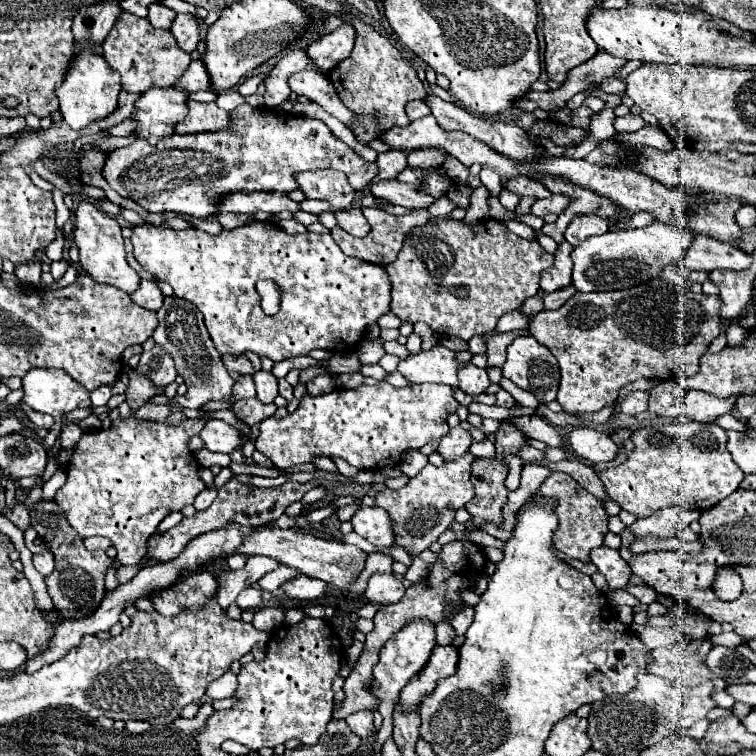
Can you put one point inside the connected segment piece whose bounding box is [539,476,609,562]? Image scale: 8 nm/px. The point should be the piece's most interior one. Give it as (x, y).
(582, 520)

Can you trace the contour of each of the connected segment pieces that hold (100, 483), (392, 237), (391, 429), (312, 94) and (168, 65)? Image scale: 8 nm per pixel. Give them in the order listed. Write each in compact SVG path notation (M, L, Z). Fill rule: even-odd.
M203 406L199 410L203 412L201 418L183 420L177 426L139 420L133 414L127 420L113 420L109 430L85 432L81 436L67 466L67 482L55 496L55 502L63 508L63 512L67 512L67 520L71 520L71 526L79 532L79 536L105 536L117 548L117 560L121 564L139 564L139 560L147 552L147 540L155 534L157 524L167 514L177 512L187 504L193 504L195 496L207 488L197 474L199 464L193 452L189 450L189 438L199 434L203 426L209 422L207 410Z
M365 208L365 216L371 224L371 232L365 236L365 238L355 238L351 234L347 234L345 230L341 230L339 226L335 226L331 230L331 236L333 240L339 244L339 248L347 254L347 256L353 256L353 258L359 258L359 260L365 260L365 262L371 262L371 264L379 264L379 266L387 266L391 264L397 254L399 254L399 248L403 246L403 236L413 228L413 226L421 226L421 224L427 224L431 214L427 210L413 210L409 214L403 214L403 216L395 216L395 214L389 214L385 210L375 210L375 208Z
M387 382L375 386L357 386L357 388L335 388L329 394L321 396L303 396L299 408L285 418L267 418L261 422L261 432L255 438L255 446L263 452L277 468L291 468L303 462L311 462L315 456L345 458L357 470L377 470L385 466L397 466L405 450L421 448L429 440L439 440L447 430L447 416L455 412L459 402L453 396L453 390L441 384L407 384L405 388L393 388Z
M301 70L301 72L291 74L287 84L289 84L291 92L303 94L311 102L317 102L325 112L329 112L343 124L347 124L347 120L351 120L351 112L347 112L347 108L343 108L341 100L335 96L335 88L331 88L331 82L323 74L319 74L315 70Z
M123 12L105 38L105 60L121 74L123 90L143 94L155 86L173 86L175 80L187 70L191 56L181 48L175 48L175 38L169 30L155 30L147 18Z

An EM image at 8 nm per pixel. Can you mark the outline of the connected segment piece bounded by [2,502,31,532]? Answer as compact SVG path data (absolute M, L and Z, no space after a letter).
M17 502L10 510L5 507L2 515L9 519L23 532L31 526L29 511L19 502Z

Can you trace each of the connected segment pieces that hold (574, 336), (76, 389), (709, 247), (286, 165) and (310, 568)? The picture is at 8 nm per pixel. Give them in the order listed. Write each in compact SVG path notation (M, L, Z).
M655 278L647 284L615 290L615 292L591 292L577 294L559 310L543 310L533 316L529 332L551 350L561 368L561 386L557 392L557 402L565 412L597 412L603 406L615 404L619 388L635 380L669 380L687 378L699 372L699 356L707 352L709 344L721 332L719 316L721 300L719 296L695 294L691 290L675 290L675 286Z
M33 368L23 376L23 402L43 414L53 416L57 422L75 410L75 408L89 408L91 398L89 390L75 382L63 370L45 370Z
M697 236L691 244L691 248L685 254L685 260L681 262L689 270L745 270L753 262L751 254L739 252L729 242L715 240L711 236Z
M241 104L229 112L229 118L229 128L219 132L199 132L187 136L173 134L167 136L167 140L161 140L157 146L149 146L145 140L135 140L127 148L119 148L109 154L103 176L119 196L137 202L149 212L181 212L197 218L215 214L215 206L231 192L293 192L299 188L295 174L305 170L339 170L347 174L349 184L357 192L365 190L377 176L377 164L359 156L321 120L301 118L287 112L273 112L269 108L253 108L249 104Z
M263 526L259 530L251 532L249 536L245 536L241 546L233 554L269 556L283 566L299 570L305 576L333 584L347 598L349 598L349 584L363 572L365 558L367 558L367 554L363 550L359 550L357 546L351 546L351 544L339 544L337 540L323 540L315 534L297 532L293 528L281 530L281 528L269 528L269 526Z

